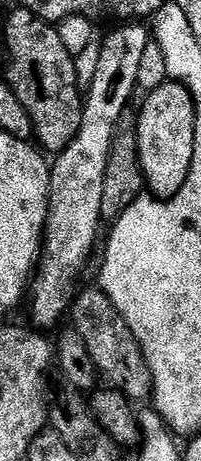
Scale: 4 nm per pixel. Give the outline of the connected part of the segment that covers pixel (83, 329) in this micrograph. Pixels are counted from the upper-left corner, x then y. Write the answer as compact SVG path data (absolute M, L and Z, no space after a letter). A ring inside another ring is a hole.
M101 289L82 291L76 294L70 308L69 319L72 319L73 329L85 341L85 349L89 349L89 357L93 357L93 365L100 376L108 379L114 390L120 391L126 399L150 400L153 395L151 385L151 370L147 364L139 343L133 337L129 325L117 309L109 301L109 297Z

